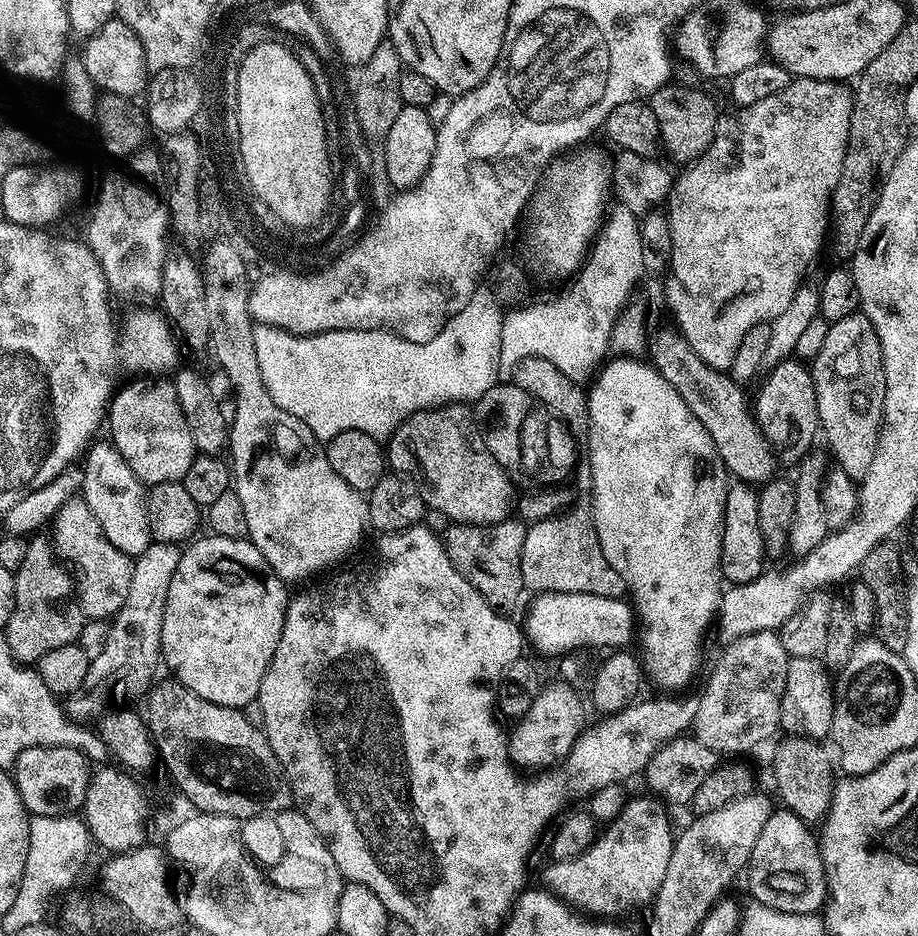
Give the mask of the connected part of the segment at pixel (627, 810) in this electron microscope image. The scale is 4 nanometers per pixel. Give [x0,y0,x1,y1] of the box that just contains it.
[540,798,674,918]

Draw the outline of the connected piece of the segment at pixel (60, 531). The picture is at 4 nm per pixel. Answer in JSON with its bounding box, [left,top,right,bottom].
[50,498,133,620]

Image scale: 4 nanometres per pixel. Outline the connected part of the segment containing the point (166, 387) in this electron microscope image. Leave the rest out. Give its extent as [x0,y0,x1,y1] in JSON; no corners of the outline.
[106,378,198,486]

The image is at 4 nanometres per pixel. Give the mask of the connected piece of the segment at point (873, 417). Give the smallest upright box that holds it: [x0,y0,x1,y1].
[810,310,886,482]

